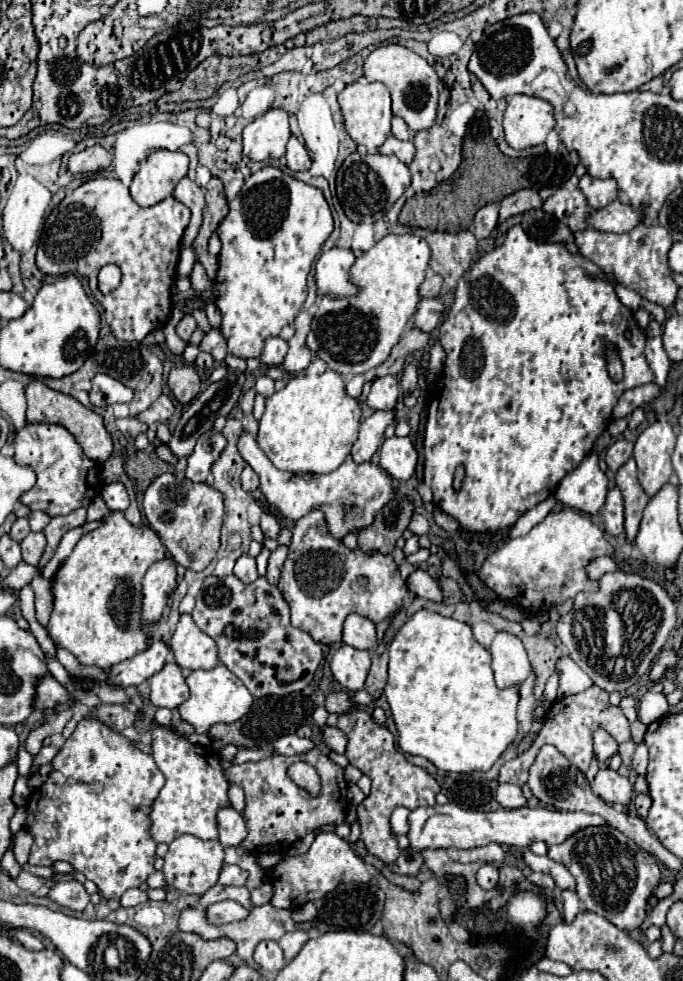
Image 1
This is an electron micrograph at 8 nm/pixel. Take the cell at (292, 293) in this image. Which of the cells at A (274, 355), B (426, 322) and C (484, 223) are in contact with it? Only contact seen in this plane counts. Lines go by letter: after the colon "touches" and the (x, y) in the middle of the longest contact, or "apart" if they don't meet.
A: touches (263, 343)
B: apart
C: apart

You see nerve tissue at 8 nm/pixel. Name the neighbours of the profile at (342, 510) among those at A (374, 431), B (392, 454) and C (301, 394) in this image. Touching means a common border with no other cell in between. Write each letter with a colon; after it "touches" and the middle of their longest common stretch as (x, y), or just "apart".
A: touches (359, 463)
B: touches (385, 471)
C: touches (294, 471)

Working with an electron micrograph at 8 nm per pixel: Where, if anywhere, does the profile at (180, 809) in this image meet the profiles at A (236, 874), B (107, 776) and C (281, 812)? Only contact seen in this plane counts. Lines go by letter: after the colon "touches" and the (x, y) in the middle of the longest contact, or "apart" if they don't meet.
A: apart
B: touches (156, 797)
C: touches (225, 777)

